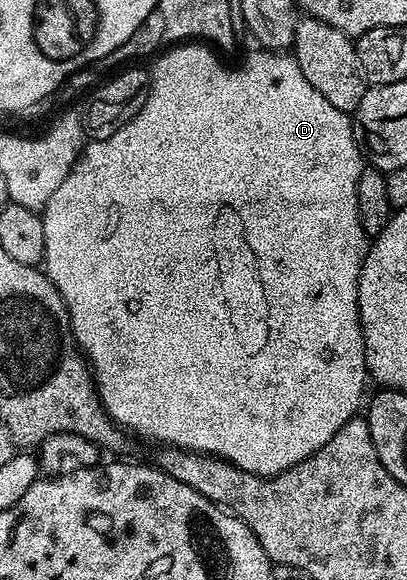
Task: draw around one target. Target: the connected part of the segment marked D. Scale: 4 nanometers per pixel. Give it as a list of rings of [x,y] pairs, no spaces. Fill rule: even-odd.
[[[179,43],[168,49],[171,49],[168,53],[160,52],[154,58],[155,66],[150,66],[151,90],[147,93],[141,111],[137,111],[137,115],[133,115],[133,119],[129,119],[125,127],[113,131],[109,139],[88,140],[69,175],[65,175],[65,183],[61,183],[57,191],[53,191],[53,199],[49,199],[49,203],[41,210],[45,227],[45,255],[42,268],[65,303],[69,330],[71,329],[72,335],[75,336],[74,344],[81,350],[93,374],[95,391],[99,395],[100,403],[103,404],[103,410],[116,425],[127,431],[132,429],[139,437],[160,441],[163,447],[219,457],[231,465],[236,465],[241,471],[249,471],[258,477],[276,477],[279,473],[289,471],[297,463],[309,459],[309,455],[321,451],[321,447],[325,447],[325,443],[329,443],[329,439],[333,439],[333,435],[337,435],[337,431],[341,431],[341,427],[345,427],[345,423],[349,423],[364,404],[363,388],[369,385],[369,374],[363,346],[363,332],[359,326],[359,276],[367,254],[369,238],[359,222],[357,179],[361,179],[365,158],[355,141],[352,118],[337,107],[333,107],[333,103],[329,103],[329,99],[325,99],[325,95],[321,95],[321,91],[317,91],[317,87],[313,87],[313,83],[309,83],[305,75],[301,75],[301,67],[295,62],[294,56],[283,51],[258,51],[259,53],[249,54],[236,69],[230,69],[229,66],[222,65],[210,53],[212,50],[203,43]]]

